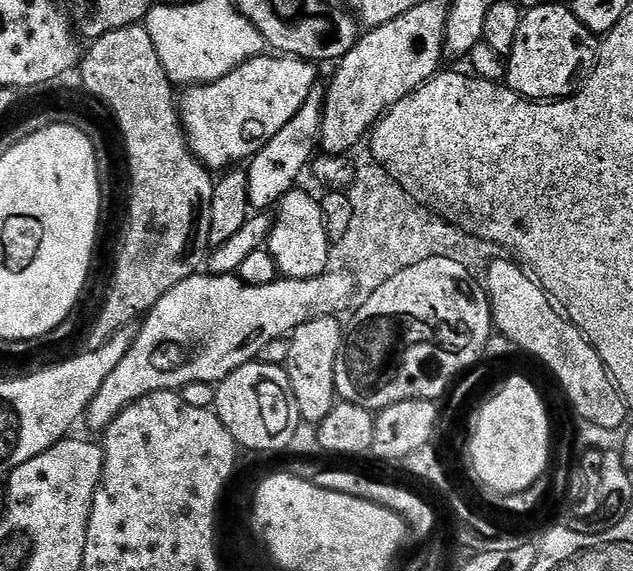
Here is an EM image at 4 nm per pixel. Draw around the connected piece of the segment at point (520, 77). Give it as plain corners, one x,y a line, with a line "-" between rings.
542,2
521,15
518,38
514,38
512,53
506,58
506,83
525,100
556,102
559,96
573,95
578,81
597,59
597,37
574,18
571,7

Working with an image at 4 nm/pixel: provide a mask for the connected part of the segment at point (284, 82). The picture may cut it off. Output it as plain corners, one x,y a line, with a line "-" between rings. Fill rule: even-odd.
261,54
230,70
215,84
189,87
188,93
179,97
178,107
190,150
209,170
231,169
235,160
250,161
302,109
311,88
318,83
316,68
307,60

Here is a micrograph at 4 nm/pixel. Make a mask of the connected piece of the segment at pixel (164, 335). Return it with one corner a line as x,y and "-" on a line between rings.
329,270
323,276
309,280
286,280
277,278
270,286
243,284
239,275
214,276
197,274
178,282
174,290
167,292
143,317
136,340
130,346
126,358
102,382
102,390
94,394
86,413
86,424
97,430
110,426
113,418
128,404
148,396
152,392
184,390
187,384
219,385
234,370
251,364
259,357
266,342
283,340
298,326
314,318
336,316
353,299
354,292
344,276

